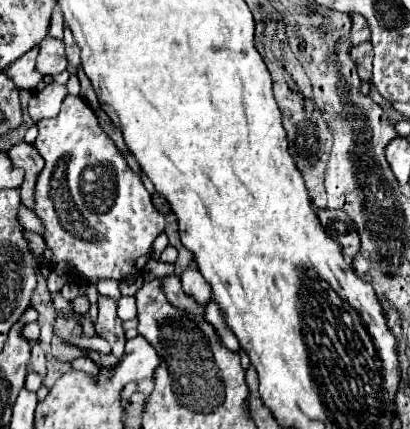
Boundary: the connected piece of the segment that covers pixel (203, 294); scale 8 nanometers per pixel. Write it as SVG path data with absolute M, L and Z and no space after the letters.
M189 266L181 274L181 286L183 286L183 292L187 296L191 296L199 306L207 306L209 300L213 298L207 280L201 276L201 272L197 272L195 266Z

